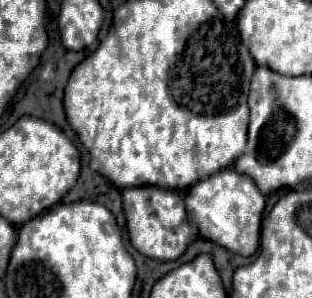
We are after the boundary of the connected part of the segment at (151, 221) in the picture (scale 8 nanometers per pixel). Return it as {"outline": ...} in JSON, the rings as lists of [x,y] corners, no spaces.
{"outline":[[[156,186],[124,188],[122,204],[132,246],[154,260],[178,260],[190,242],[190,224],[186,220],[184,200],[176,190],[162,190]]]}

